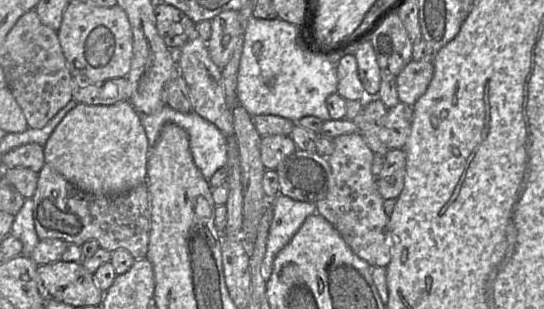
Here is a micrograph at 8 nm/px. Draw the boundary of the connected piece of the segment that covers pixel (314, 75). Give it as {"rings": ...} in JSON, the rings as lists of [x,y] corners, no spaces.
{"rings":[[[252,16],[248,20],[248,24],[244,33],[243,51],[240,58],[240,65],[237,75],[237,100],[246,109],[250,116],[276,115],[289,119],[295,123],[298,123],[298,121],[305,116],[314,116],[321,119],[322,121],[328,121],[331,119],[331,117],[326,106],[326,99],[329,95],[337,92],[338,85],[336,64],[334,64],[330,60],[330,57],[332,56],[333,55],[327,54],[319,50],[312,43],[307,29],[304,29],[300,26],[296,26],[279,18],[267,20],[255,18]]]}

